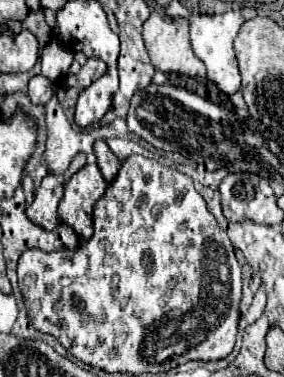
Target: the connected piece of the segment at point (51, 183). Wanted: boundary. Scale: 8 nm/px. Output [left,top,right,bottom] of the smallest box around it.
[27,175,63,229]

